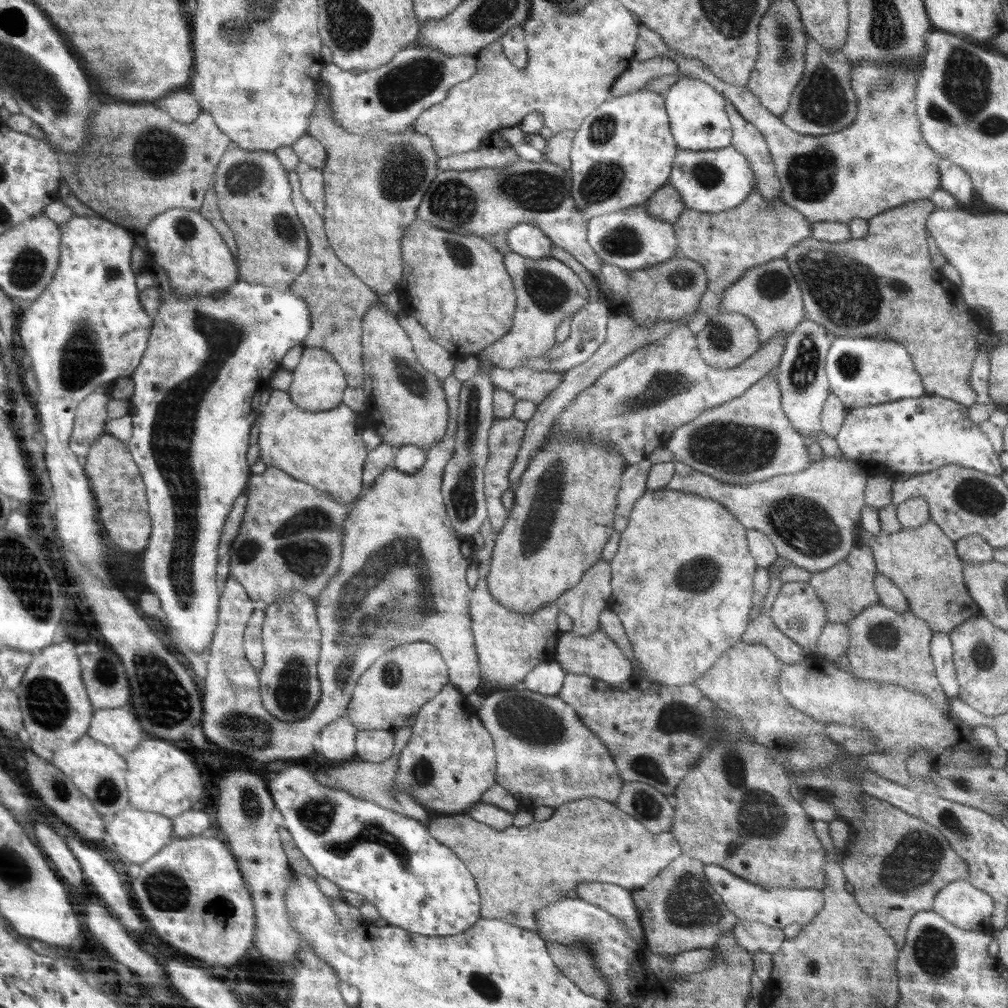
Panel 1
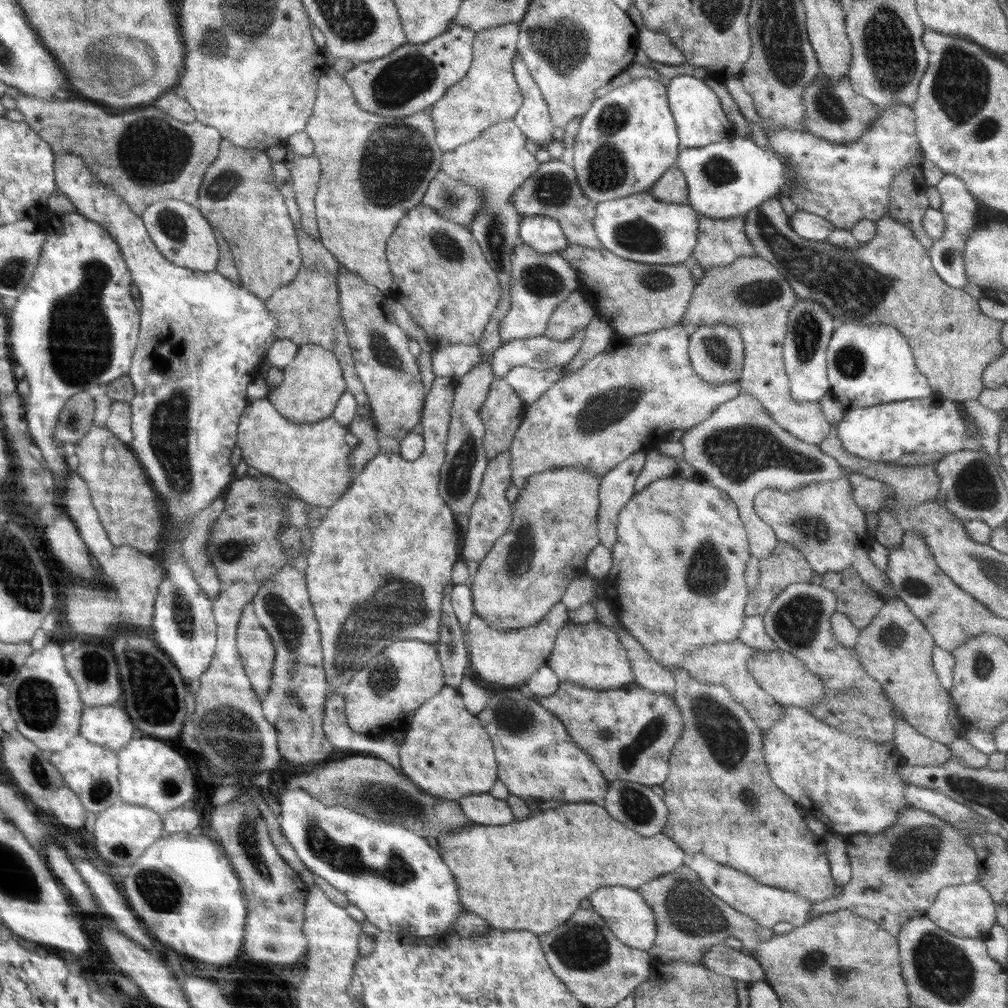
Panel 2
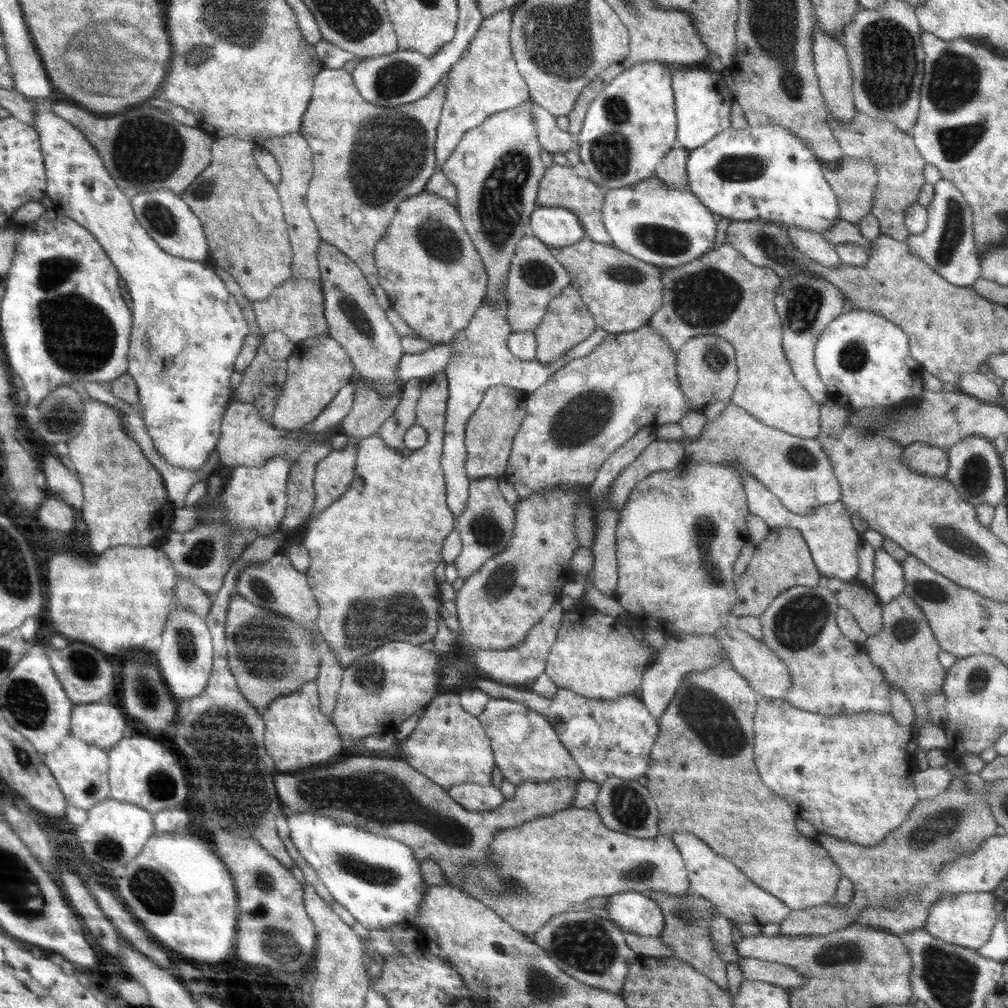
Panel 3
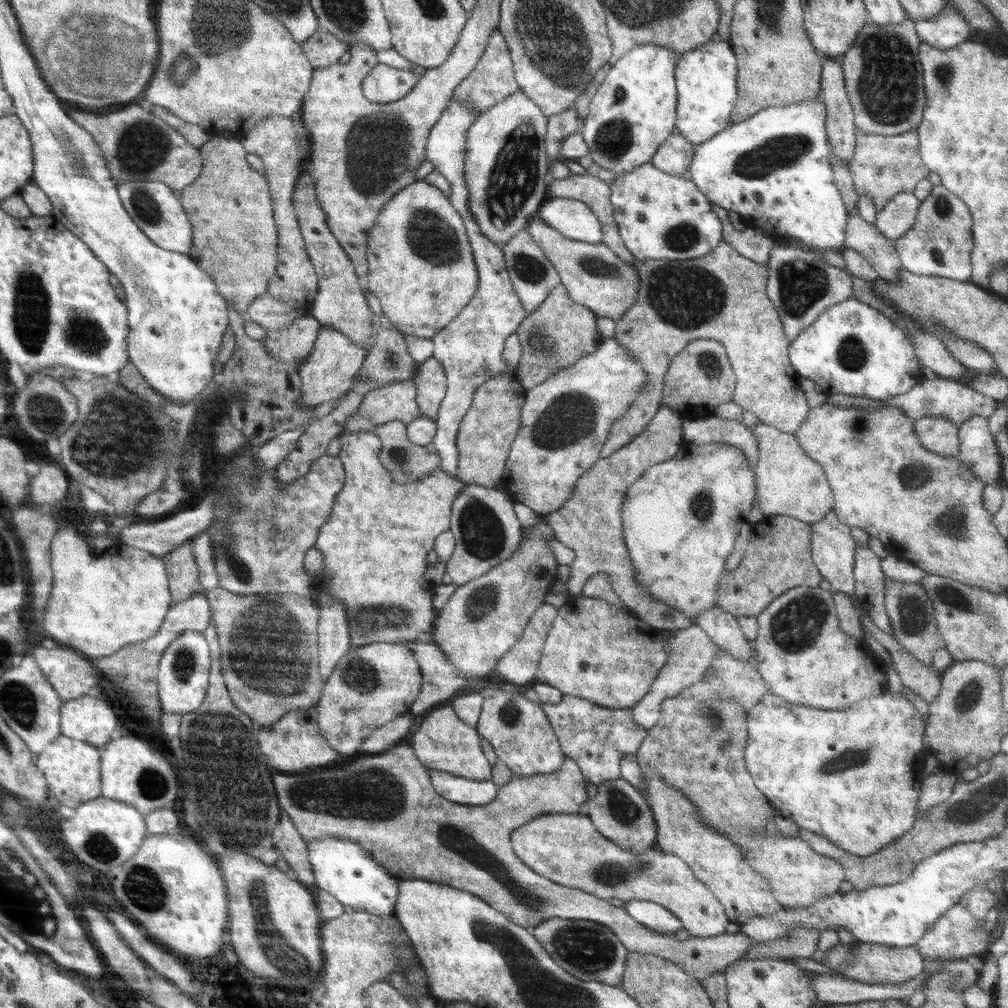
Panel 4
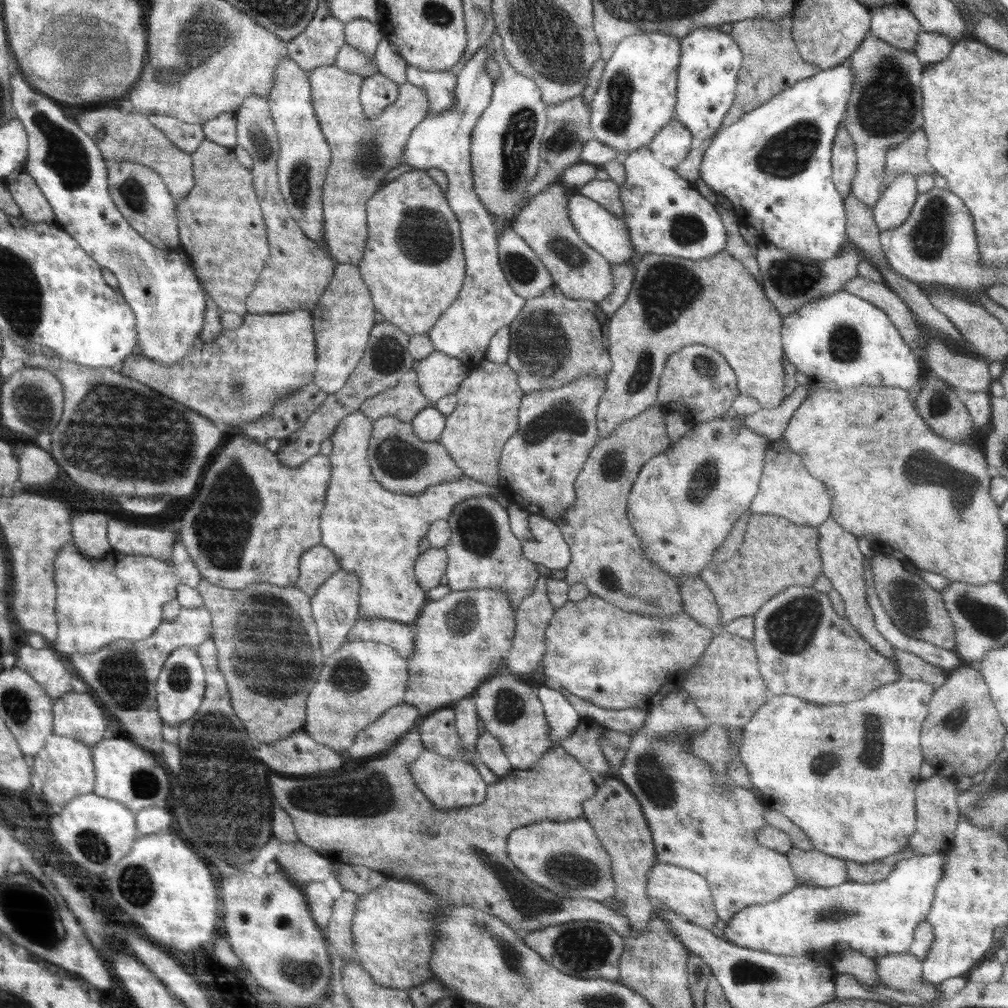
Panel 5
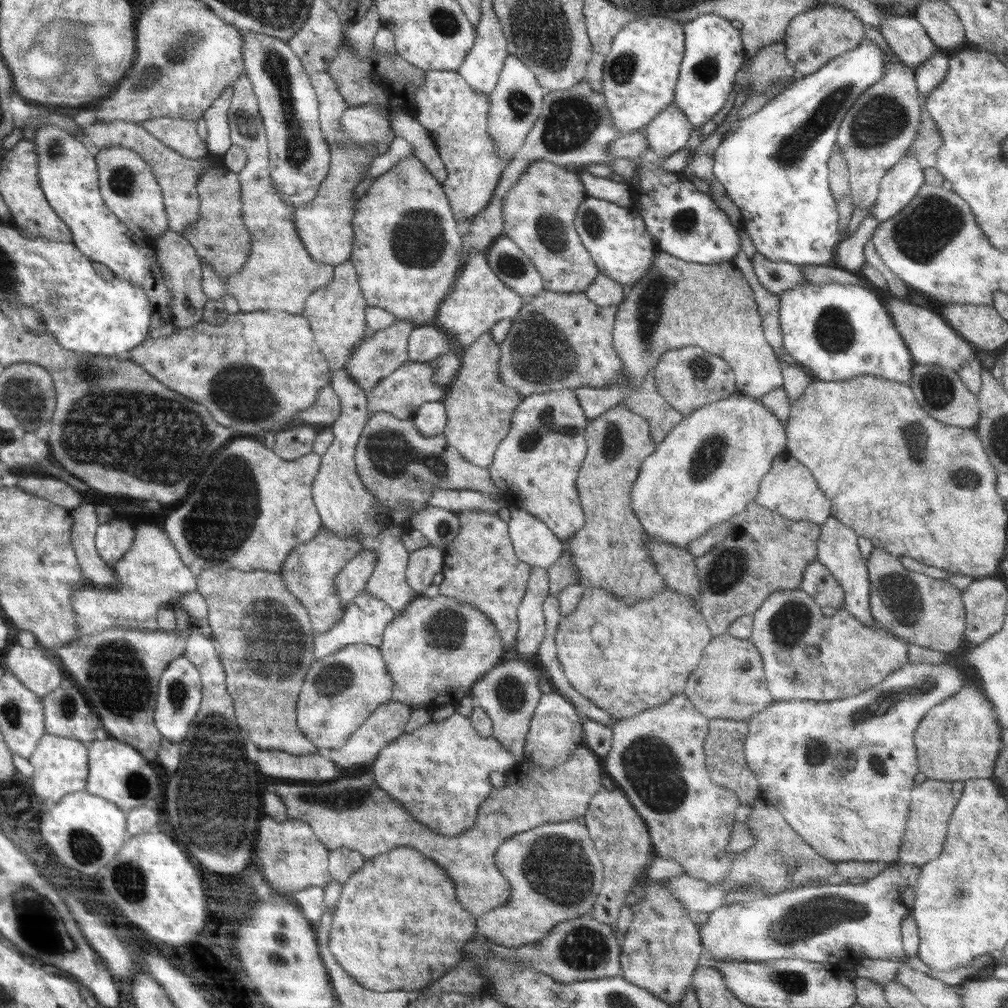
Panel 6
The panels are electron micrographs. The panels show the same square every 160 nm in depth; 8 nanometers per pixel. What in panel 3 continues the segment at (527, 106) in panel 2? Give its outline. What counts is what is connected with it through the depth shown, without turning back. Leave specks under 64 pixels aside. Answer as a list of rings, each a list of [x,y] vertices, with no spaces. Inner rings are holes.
[[[532,102],[531,113],[538,133],[538,141],[541,148],[549,153],[576,151],[579,144],[576,136],[570,135],[567,131],[560,131],[557,128],[556,117],[542,109],[536,102]]]

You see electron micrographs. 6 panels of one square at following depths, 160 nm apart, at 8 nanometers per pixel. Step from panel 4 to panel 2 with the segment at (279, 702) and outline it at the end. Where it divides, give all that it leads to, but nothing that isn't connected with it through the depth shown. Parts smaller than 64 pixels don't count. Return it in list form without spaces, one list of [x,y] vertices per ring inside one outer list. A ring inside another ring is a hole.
[[[248,604],[237,626],[237,647],[246,676],[254,692],[262,698],[272,682],[275,648],[270,636]]]

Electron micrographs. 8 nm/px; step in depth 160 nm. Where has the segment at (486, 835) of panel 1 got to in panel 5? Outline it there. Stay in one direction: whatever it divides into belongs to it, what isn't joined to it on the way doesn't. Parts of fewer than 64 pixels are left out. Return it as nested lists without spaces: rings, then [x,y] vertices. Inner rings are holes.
[[[582,817],[568,821],[542,820],[518,827],[509,834],[507,853],[527,879],[561,897],[607,902],[615,895],[610,855],[603,849],[592,825]],[[656,860],[647,872],[646,894],[661,902],[662,905],[666,904],[671,911],[682,915],[692,924],[717,932],[715,924],[719,918],[710,885],[703,876],[696,874],[696,872]]]

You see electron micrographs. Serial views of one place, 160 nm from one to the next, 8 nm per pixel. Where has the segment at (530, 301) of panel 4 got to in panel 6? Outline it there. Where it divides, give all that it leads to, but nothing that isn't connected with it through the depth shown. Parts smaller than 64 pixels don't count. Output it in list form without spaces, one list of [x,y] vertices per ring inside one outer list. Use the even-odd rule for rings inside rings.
[[[509,236],[497,237],[486,250],[486,256],[494,274],[521,297],[531,298],[545,288],[537,268]]]

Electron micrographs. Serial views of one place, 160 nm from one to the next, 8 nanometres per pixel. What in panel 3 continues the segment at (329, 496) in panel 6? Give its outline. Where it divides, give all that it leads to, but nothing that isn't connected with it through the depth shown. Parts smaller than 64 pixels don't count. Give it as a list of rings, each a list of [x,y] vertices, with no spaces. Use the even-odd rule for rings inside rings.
[[[441,372],[432,377],[434,379],[427,386],[421,382],[416,407],[417,422],[428,434],[427,443],[404,454],[389,447],[380,436],[359,439],[355,475],[349,490],[304,526],[303,546],[310,558],[305,576],[318,604],[317,628],[344,669],[388,641],[420,645],[431,641],[437,633],[442,601],[434,571],[443,562],[442,546],[455,529],[455,518],[447,505],[445,476],[441,467],[449,395],[447,376]]]

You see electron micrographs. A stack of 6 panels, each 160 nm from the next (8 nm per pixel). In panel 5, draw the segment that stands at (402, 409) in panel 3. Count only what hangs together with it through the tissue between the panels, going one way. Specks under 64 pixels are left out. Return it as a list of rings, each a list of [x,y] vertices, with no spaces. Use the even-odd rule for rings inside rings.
[[[385,416],[373,421],[367,457],[374,478],[386,490],[393,493],[419,495],[429,486],[459,479],[464,475],[443,444],[439,441],[420,440],[413,433],[411,423],[402,422],[393,416]]]

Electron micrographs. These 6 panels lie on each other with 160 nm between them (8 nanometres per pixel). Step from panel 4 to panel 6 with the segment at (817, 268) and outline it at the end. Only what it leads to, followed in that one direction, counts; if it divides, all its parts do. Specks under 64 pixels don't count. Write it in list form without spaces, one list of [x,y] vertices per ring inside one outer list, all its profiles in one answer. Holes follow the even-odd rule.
[[[872,213],[867,214],[867,218],[858,225],[855,234],[842,239],[837,244],[836,266],[847,271],[860,271],[866,263],[864,245],[872,240],[873,232],[878,225],[878,219]],[[758,251],[751,261],[760,284],[772,294],[780,296],[785,290],[806,283],[803,268],[799,264],[792,264],[790,261],[773,261]]]

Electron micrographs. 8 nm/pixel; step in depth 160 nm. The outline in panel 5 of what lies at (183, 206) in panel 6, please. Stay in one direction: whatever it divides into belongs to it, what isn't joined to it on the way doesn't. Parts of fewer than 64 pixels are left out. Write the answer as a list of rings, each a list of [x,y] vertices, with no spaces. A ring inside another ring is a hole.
[[[104,108],[104,110],[90,110],[82,114],[73,115],[76,124],[90,136],[98,145],[102,156],[107,162],[130,161],[142,164],[157,172],[168,187],[174,204],[182,202],[194,186],[193,162],[191,155],[174,146],[161,130],[148,122],[147,115],[130,113],[124,108]]]

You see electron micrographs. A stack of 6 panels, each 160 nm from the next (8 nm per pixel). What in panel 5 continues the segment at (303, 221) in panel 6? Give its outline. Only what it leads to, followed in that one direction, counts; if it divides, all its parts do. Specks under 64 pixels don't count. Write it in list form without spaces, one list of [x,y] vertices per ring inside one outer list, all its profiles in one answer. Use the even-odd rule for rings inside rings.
[[[319,66],[308,74],[311,80],[312,105],[331,150],[322,198],[326,252],[337,263],[358,266],[367,241],[366,203],[376,195],[376,190],[402,169],[404,147],[410,139],[410,133],[427,116],[428,98],[424,90],[412,86],[410,82],[406,82],[403,87],[396,86],[396,83],[380,72],[362,80],[358,74],[344,72],[336,66]]]

